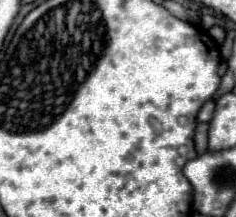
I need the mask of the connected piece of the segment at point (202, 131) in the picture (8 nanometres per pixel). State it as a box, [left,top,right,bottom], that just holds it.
[194,123,208,153]

